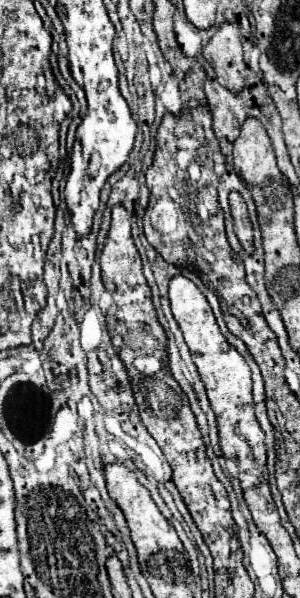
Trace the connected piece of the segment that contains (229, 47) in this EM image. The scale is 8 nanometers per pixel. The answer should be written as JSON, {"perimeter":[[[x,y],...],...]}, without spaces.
{"perimeter":[[[222,24],[202,50],[206,62],[214,68],[216,80],[232,92],[242,90],[246,64],[242,58],[238,24]]]}

